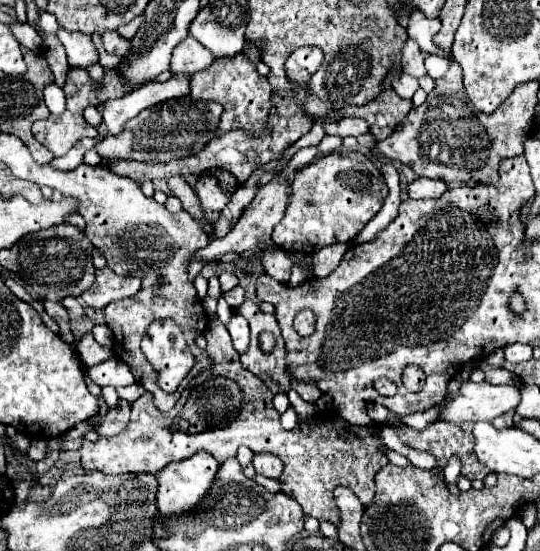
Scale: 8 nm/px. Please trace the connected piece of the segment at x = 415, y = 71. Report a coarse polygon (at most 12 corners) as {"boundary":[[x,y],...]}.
{"boundary":[[409,38],[403,46],[403,72],[425,76],[425,54]]}

